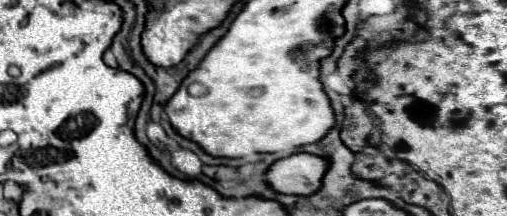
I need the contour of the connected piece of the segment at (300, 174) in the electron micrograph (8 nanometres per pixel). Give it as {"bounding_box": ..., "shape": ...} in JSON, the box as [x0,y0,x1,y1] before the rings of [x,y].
{"bounding_box":[264,153,324,195],"shape":[[[308,153],[278,159],[264,173],[264,181],[276,193],[288,195],[312,195],[312,191],[320,187],[322,177],[324,177],[324,159]]]}

